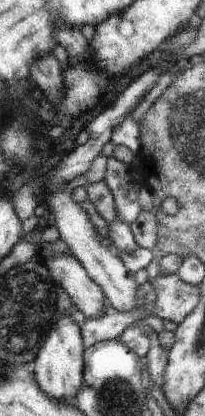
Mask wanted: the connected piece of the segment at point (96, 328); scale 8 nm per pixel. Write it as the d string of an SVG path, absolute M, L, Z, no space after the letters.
M111 306L107 311L108 314L104 313L100 317L86 319L82 325L86 348L97 342L119 339L120 335L125 331L125 327L140 321L136 309L132 310L130 315L117 311Z

